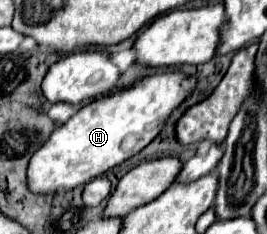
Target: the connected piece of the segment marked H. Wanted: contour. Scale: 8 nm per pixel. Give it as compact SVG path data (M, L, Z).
M184 73L152 75L122 93L98 97L82 107L68 123L56 127L48 141L32 155L26 179L30 193L56 195L60 191L72 191L136 155L160 133L172 109L186 99L188 93L182 89L182 79Z

